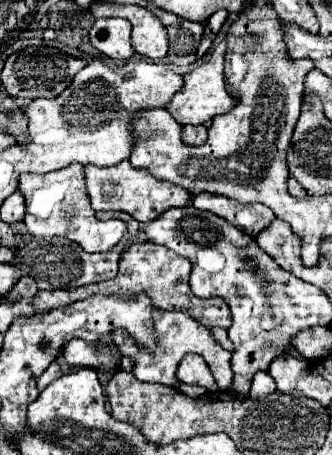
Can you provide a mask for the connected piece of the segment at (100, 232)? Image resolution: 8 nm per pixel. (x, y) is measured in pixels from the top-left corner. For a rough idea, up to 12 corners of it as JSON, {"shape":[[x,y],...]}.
{"shape":[[79,163],[23,175],[35,239],[113,249],[127,229],[95,217]]}

